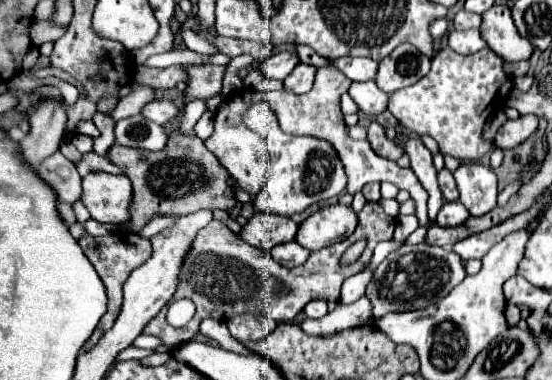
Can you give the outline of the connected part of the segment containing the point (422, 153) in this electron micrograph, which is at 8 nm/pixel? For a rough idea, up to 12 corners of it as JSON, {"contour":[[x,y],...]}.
{"contour":[[416,136],[406,144],[414,174],[430,194],[432,225],[444,204],[432,154]]}

